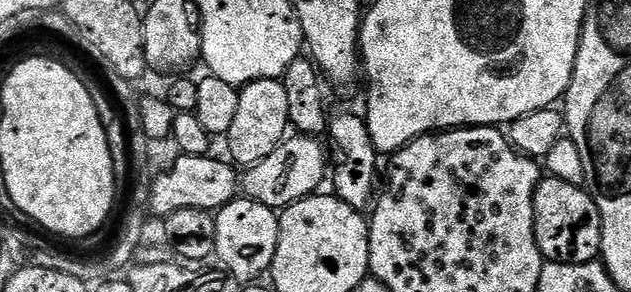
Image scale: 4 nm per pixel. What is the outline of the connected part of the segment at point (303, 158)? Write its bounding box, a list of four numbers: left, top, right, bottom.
[241,133,327,209]

